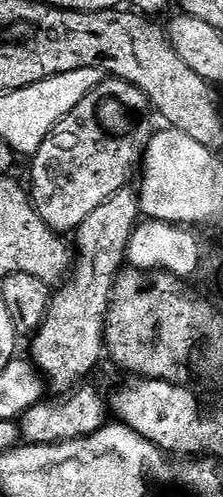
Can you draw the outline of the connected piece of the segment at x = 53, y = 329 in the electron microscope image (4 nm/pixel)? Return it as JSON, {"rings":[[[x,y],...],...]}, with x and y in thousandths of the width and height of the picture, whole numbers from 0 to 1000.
{"rings":[[[601,378],[520,386],[520,394],[430,419],[430,427],[413,427],[413,435],[395,435],[395,443],[377,443],[341,465],[350,495],[341,487],[323,549],[229,598],[206,642],[143,676],[139,688],[152,690],[126,706],[152,736],[215,771],[220,783],[247,785],[247,795],[318,791],[399,763],[386,759],[453,732],[457,720],[466,728],[493,598],[529,545],[570,533],[583,479],[628,451],[623,392]]]}

